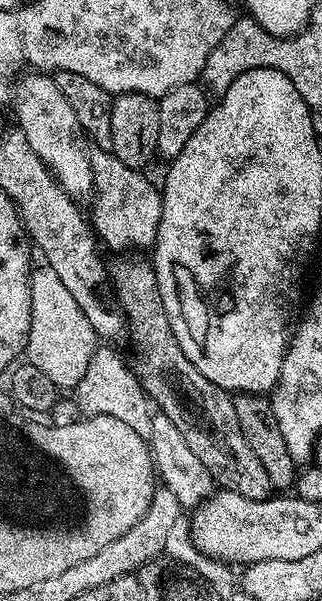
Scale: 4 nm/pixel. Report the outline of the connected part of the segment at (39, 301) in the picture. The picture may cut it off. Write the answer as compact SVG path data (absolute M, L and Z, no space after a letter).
M47 266L33 267L30 278L30 334L26 349L27 363L38 366L57 390L74 390L86 374L86 366L98 347L98 337L90 318L82 314L82 306L74 302L70 290Z

